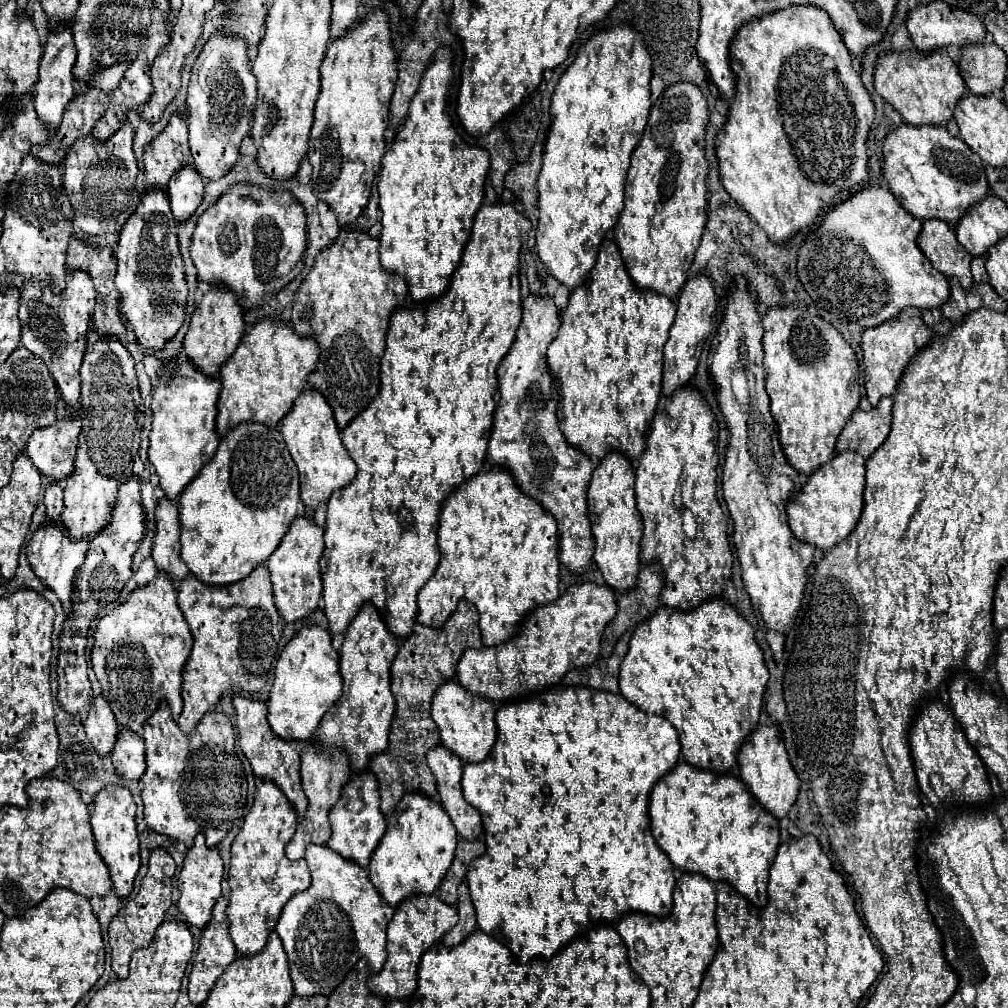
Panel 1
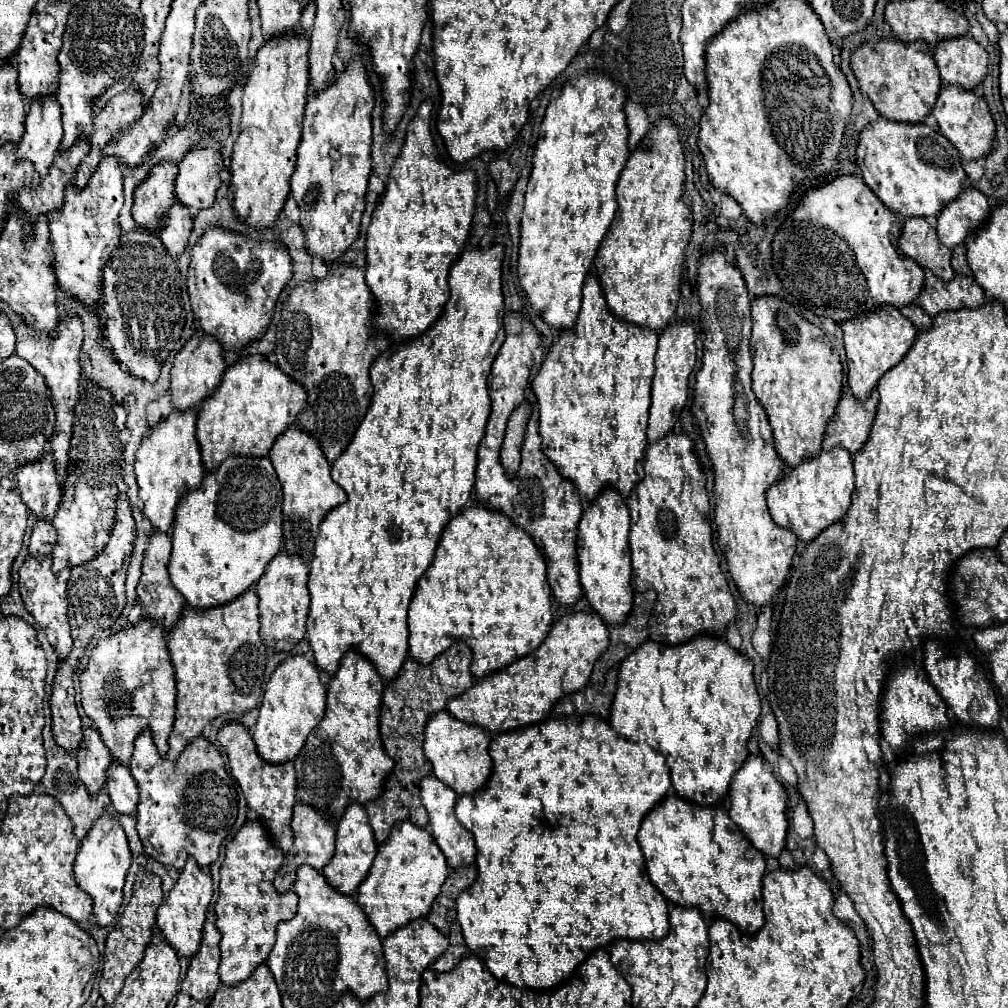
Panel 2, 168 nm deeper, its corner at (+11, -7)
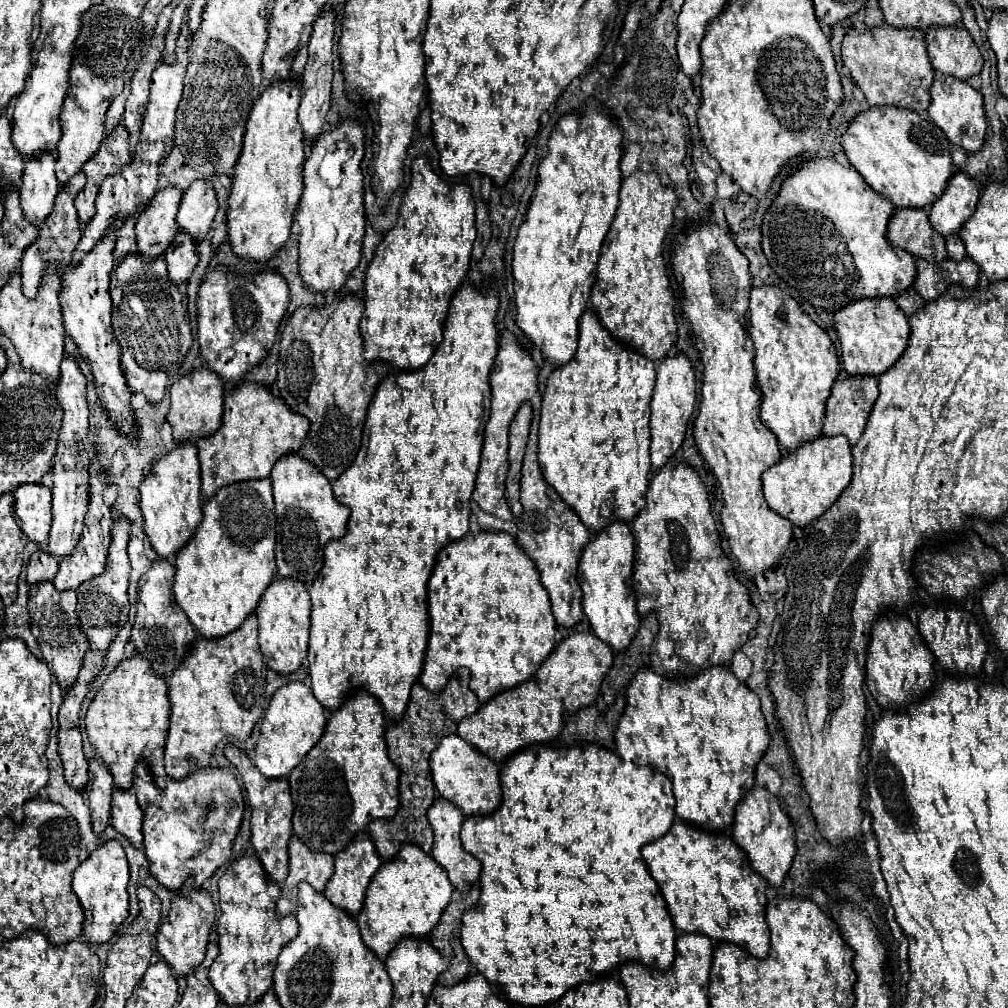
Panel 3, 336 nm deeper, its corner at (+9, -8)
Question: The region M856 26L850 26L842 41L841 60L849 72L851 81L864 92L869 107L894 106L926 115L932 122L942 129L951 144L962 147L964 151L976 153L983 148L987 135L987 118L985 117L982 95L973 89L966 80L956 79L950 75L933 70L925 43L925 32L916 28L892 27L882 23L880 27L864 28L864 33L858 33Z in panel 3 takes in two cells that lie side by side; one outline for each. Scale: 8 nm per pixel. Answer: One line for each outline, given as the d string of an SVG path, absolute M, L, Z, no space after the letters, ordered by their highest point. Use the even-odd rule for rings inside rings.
M882 23L880 27L864 28L864 33L858 33L856 26L850 26L842 41L841 60L849 72L851 81L864 92L869 107L894 106L926 115L930 104L930 87L935 77L930 63L925 43L925 32L916 28L892 27Z
M936 71L930 87L930 96L926 117L931 118L932 122L942 129L951 144L962 147L968 154L983 148L989 126L985 117L983 97L979 91L973 89L966 80Z

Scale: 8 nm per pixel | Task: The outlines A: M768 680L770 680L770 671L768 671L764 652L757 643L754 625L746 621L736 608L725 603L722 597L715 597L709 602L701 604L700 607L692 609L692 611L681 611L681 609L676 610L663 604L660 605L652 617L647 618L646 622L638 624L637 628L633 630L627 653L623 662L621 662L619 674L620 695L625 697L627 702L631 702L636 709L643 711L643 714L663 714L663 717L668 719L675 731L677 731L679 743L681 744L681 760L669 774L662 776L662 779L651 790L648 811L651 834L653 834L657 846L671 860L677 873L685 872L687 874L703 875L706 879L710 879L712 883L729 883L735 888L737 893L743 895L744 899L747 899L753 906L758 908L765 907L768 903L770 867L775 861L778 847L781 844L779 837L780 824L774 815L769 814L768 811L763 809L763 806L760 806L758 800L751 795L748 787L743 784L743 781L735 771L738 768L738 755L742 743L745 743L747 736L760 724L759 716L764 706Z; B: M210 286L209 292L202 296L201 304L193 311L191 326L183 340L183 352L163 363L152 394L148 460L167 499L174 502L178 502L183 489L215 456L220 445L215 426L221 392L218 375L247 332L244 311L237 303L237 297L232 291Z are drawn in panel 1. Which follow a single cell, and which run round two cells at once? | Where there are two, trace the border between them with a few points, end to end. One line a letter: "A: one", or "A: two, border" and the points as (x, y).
A: two, border (681, 759), (703, 770), (718, 773), (734, 773)
B: two, border (184, 351), (186, 358), (200, 372), (207, 377), (217, 378)

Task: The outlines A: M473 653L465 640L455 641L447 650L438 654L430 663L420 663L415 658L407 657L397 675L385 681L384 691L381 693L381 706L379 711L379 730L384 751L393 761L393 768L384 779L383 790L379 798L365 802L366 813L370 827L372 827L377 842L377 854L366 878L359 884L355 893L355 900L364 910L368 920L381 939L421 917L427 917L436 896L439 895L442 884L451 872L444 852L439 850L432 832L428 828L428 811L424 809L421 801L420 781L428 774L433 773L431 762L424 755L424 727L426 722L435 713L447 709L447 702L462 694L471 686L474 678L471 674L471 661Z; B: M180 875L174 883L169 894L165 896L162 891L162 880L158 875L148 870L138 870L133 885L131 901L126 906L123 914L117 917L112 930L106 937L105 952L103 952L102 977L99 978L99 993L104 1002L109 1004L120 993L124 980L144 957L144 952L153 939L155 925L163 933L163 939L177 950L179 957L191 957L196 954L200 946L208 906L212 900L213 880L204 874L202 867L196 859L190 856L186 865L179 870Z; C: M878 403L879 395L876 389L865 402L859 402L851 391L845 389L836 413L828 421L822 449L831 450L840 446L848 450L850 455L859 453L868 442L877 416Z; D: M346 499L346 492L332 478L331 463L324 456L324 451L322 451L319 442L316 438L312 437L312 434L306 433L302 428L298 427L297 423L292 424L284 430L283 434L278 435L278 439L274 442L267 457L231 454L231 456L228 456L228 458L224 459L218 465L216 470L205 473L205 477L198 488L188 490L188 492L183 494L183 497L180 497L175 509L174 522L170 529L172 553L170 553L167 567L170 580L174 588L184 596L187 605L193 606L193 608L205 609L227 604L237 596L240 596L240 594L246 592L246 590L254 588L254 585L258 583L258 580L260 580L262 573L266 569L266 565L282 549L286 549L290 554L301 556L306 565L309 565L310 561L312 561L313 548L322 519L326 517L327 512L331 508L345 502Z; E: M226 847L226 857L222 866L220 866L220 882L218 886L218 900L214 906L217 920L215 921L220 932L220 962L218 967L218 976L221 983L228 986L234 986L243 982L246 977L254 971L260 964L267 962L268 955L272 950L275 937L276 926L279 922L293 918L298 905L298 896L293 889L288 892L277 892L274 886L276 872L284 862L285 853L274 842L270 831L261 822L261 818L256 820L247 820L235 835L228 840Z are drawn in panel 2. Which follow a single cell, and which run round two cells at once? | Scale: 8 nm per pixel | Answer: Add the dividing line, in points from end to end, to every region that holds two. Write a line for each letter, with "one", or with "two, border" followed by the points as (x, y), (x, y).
A: two, border (427, 827), (421, 827), (409, 819), (400, 820), (377, 845)
B: two, border (166, 896), (156, 911), (155, 918), (157, 924)
C: one
D: two, border (266, 457), (271, 462), (281, 486), (283, 548)
E: one

